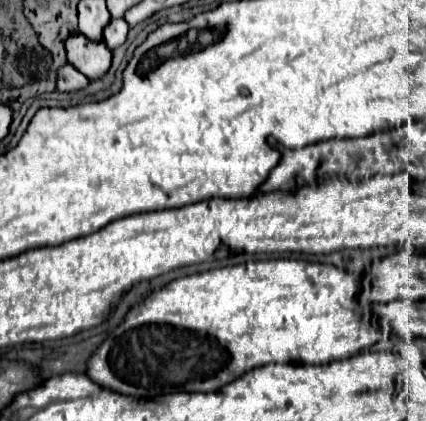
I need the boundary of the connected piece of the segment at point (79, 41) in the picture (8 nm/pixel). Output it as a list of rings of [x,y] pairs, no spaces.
[[[77,31],[65,39],[65,51],[67,61],[89,79],[105,75],[111,65],[111,51],[107,45],[103,45],[103,41],[91,41]]]

